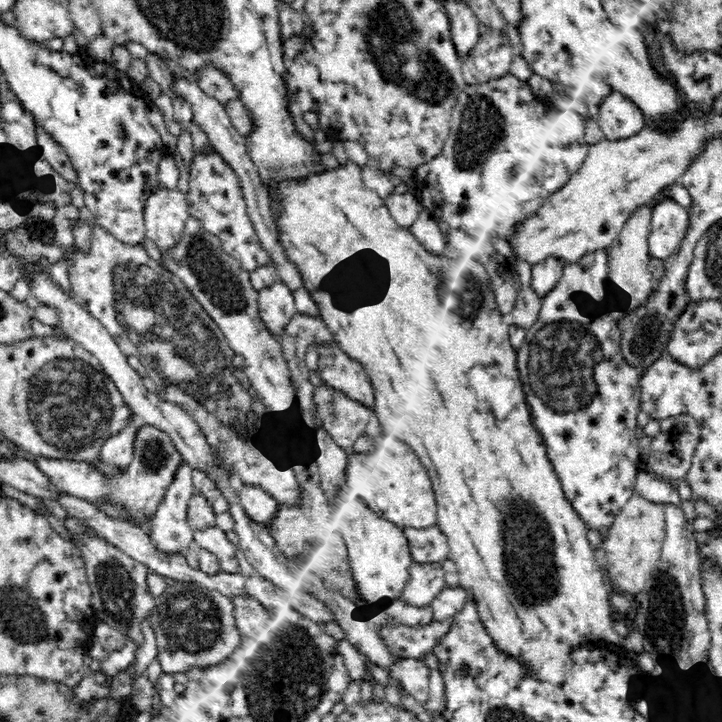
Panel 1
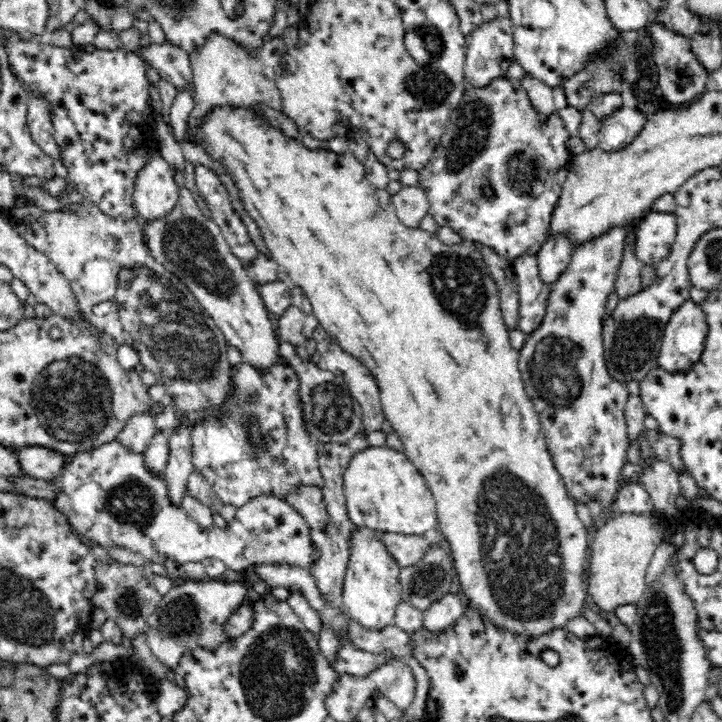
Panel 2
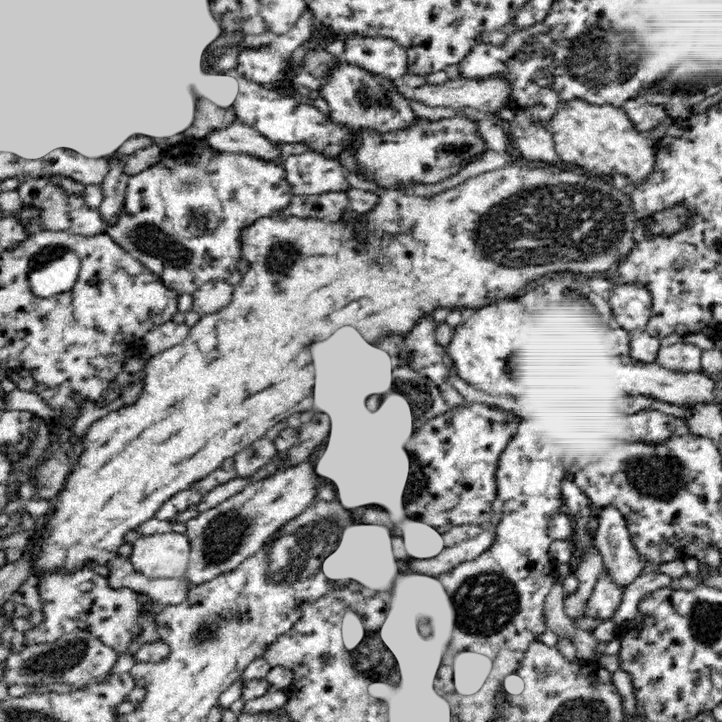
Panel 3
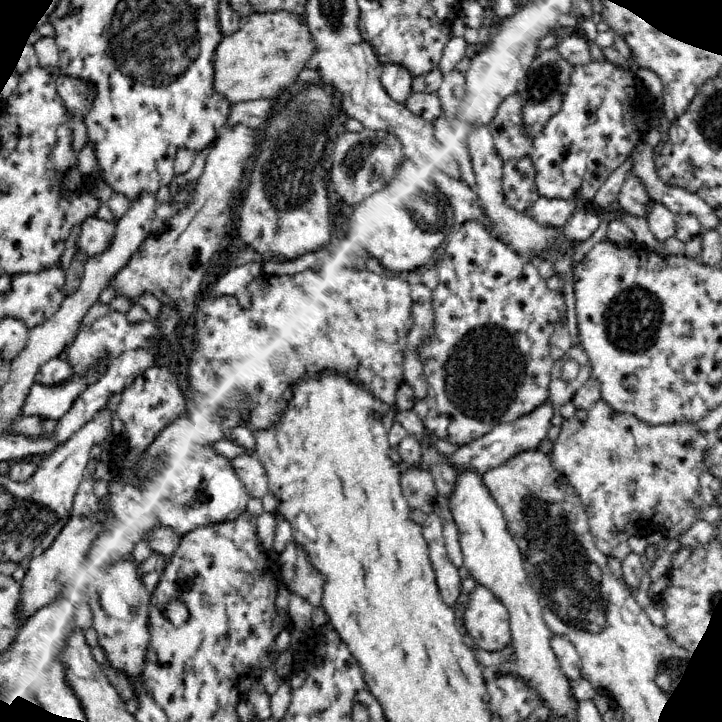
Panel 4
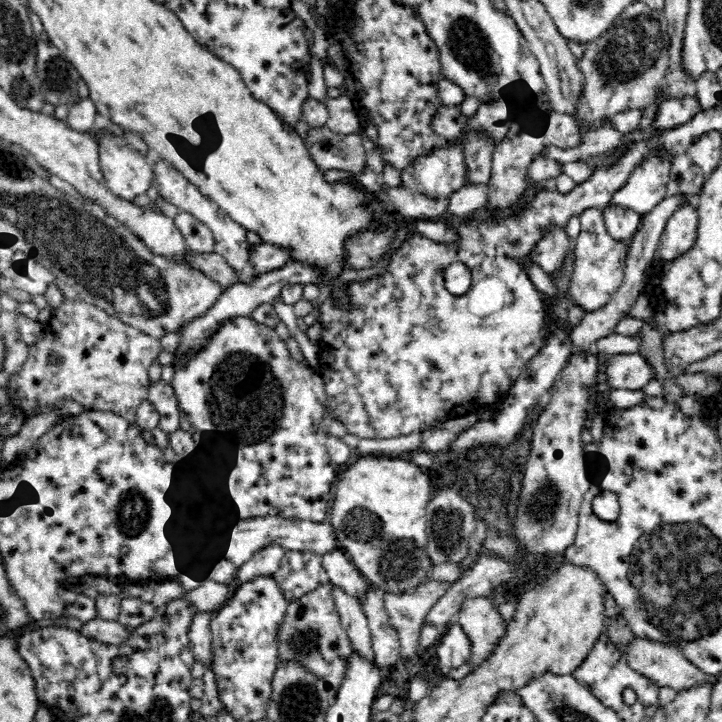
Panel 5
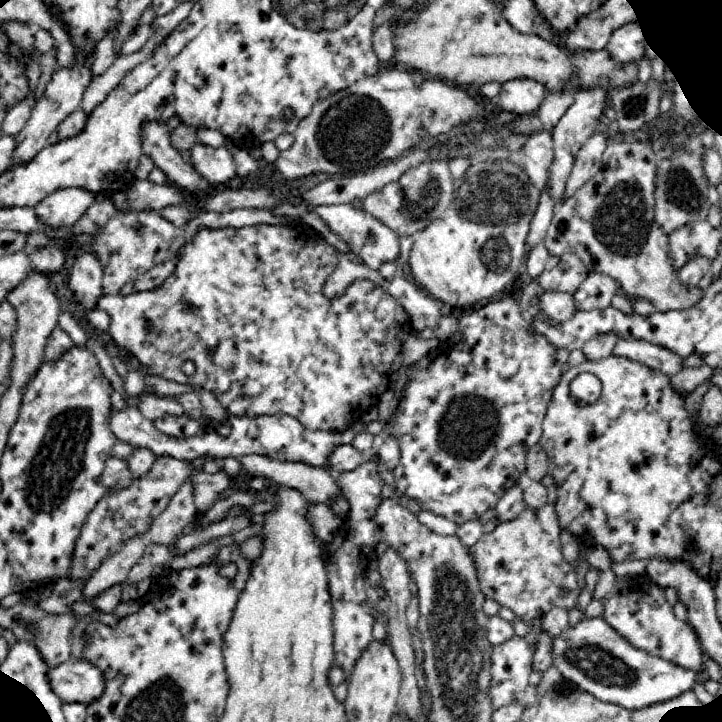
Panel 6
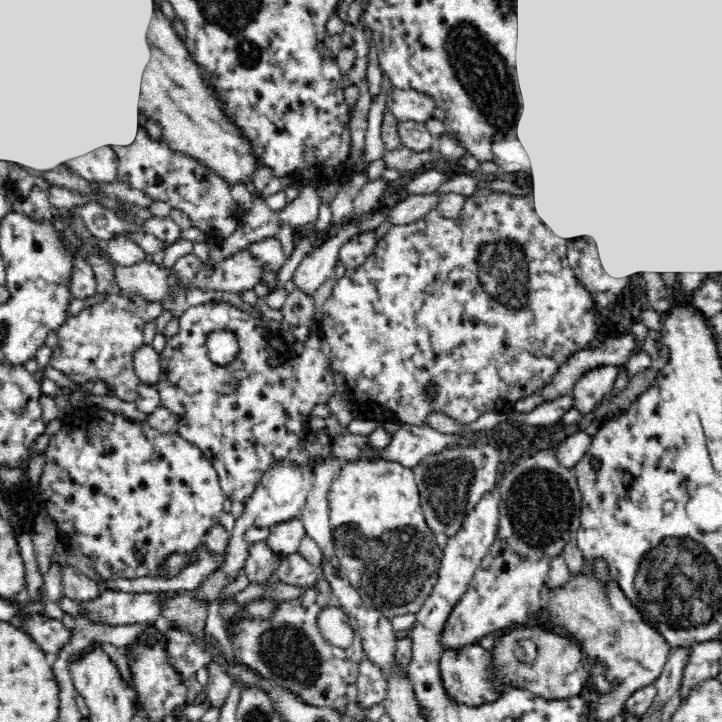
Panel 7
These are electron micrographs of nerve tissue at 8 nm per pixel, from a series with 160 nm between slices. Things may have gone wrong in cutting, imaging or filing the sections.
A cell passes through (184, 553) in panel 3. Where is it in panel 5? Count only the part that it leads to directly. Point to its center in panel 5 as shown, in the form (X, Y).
(127, 170)

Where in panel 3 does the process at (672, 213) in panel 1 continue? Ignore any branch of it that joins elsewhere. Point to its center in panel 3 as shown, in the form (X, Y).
(267, 63)

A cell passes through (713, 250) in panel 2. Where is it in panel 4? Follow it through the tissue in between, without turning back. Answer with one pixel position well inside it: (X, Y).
(8, 337)

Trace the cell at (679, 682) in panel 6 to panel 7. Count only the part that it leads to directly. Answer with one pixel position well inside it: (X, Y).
(39, 271)

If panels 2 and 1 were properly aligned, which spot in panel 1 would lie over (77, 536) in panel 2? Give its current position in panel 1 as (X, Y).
(74, 541)

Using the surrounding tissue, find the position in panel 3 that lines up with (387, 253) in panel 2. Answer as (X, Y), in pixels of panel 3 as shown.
(256, 325)

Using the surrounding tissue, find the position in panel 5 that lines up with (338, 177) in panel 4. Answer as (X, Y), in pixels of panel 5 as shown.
(458, 523)

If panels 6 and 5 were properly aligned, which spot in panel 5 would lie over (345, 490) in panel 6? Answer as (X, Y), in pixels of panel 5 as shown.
(273, 265)

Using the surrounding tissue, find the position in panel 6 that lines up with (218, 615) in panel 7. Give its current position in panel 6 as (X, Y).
(647, 305)

